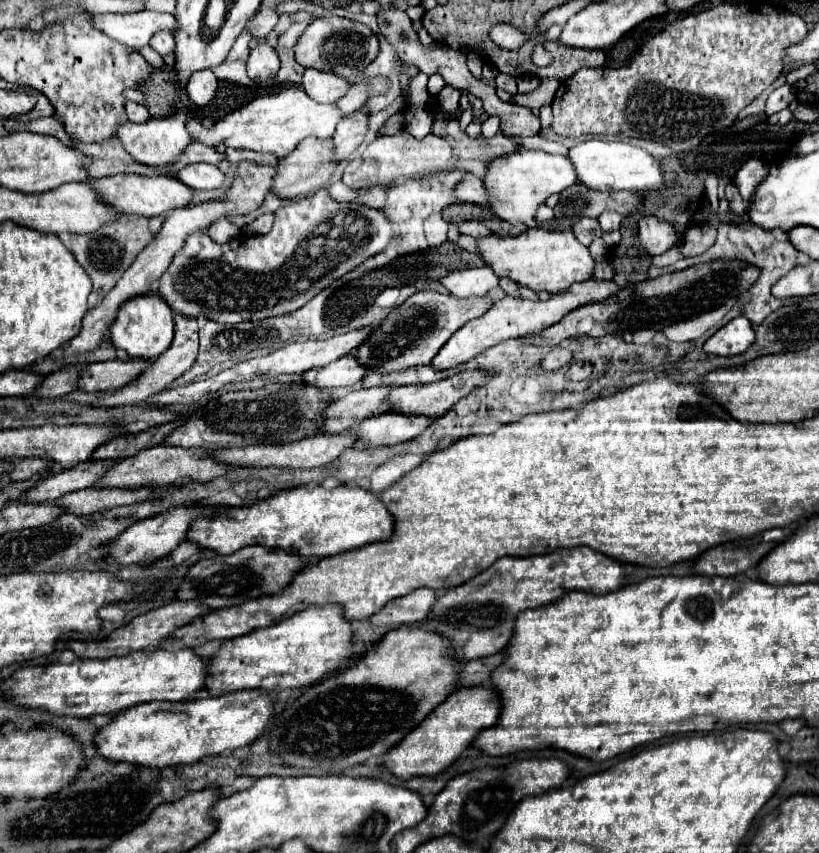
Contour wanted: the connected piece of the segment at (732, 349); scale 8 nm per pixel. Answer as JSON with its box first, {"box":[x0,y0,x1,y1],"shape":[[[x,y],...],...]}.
{"box":[703,316,755,356],"shape":[[[739,316],[727,322],[723,328],[719,328],[705,342],[703,350],[715,356],[735,356],[745,352],[753,344],[753,340],[755,340],[753,324],[745,316]]]}

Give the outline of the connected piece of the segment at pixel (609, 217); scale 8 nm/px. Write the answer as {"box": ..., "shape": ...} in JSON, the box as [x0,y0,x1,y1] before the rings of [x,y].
{"box":[599,212,621,232],"shape":[[[603,212],[599,216],[599,224],[601,224],[601,230],[603,232],[611,232],[611,230],[619,230],[619,224],[621,224],[621,214],[617,212]]]}

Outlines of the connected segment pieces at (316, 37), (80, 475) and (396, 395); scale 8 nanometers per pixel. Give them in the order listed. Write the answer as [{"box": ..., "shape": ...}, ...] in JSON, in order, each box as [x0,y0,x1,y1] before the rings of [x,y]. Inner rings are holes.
[{"box":[295,16,379,78],"shape":[[[339,16],[313,20],[295,44],[295,60],[301,62],[301,66],[315,68],[321,72],[333,72],[341,78],[353,78],[361,74],[361,70],[367,68],[377,58],[377,54],[379,54],[377,36],[365,24]]]},{"box":[21,460,117,502],"shape":[[[85,460],[85,462],[81,462],[69,470],[61,470],[61,472],[47,476],[35,488],[31,488],[21,500],[25,500],[25,502],[53,502],[53,500],[57,500],[69,492],[93,486],[115,464],[117,464],[117,460],[115,462]]]},{"box":[389,370,493,418],"shape":[[[465,370],[461,374],[453,374],[449,378],[443,378],[439,382],[429,382],[429,384],[415,384],[415,386],[399,386],[393,388],[389,394],[389,402],[395,406],[393,412],[399,414],[417,414],[417,416],[431,416],[431,418],[439,418],[443,416],[447,410],[451,410],[453,404],[457,404],[461,398],[465,398],[471,390],[485,386],[485,382],[491,378],[493,374],[487,370]]]}]

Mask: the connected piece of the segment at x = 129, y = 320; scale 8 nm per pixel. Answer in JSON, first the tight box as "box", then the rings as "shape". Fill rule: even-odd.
{"box":[111,294,173,358],"shape":[[[145,294],[137,298],[129,298],[129,302],[123,302],[117,310],[117,318],[111,332],[111,342],[117,348],[123,348],[133,358],[159,358],[173,340],[173,310],[169,310],[169,304],[161,300],[159,294]]]}

